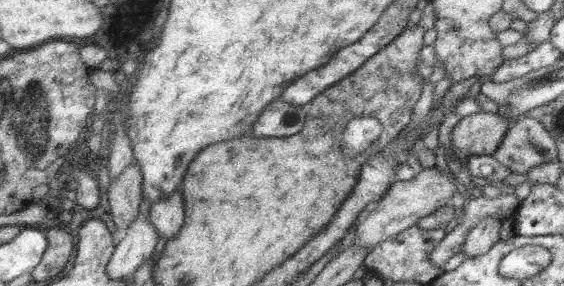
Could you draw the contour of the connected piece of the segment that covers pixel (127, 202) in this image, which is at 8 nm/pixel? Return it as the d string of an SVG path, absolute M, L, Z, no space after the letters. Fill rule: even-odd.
M136 162L125 167L117 179L111 179L108 186L108 203L110 217L115 225L115 231L111 233L116 245L127 232L127 227L138 216L139 203L142 199L141 172Z

